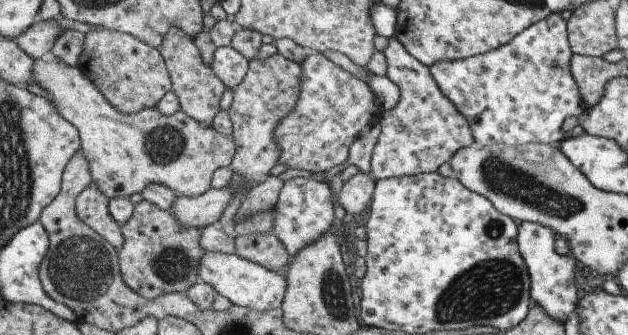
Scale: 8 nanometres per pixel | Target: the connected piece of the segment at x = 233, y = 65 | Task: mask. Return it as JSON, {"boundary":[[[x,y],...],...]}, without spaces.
{"boundary":[[[229,46],[216,47],[211,57],[211,69],[231,93],[245,77],[249,60]]]}

